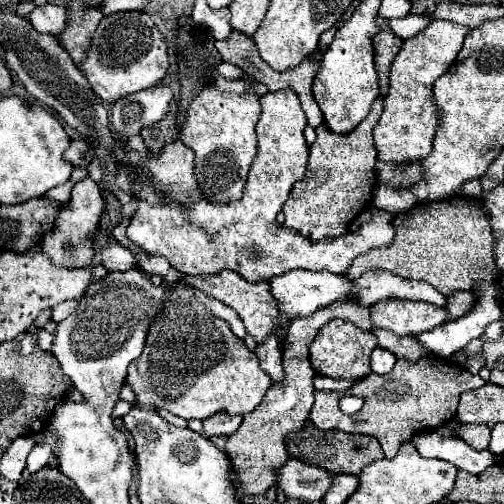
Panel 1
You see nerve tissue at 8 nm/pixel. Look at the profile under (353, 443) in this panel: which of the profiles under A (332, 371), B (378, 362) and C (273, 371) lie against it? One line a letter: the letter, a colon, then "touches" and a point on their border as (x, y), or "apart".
A: apart
B: apart
C: apart

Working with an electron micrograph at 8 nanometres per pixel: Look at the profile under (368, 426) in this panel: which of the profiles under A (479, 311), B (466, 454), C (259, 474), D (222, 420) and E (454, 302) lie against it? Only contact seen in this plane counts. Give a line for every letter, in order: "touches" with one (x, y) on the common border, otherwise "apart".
A: touches (441, 356)
B: touches (420, 432)
C: touches (312, 404)
D: apart
E: apart

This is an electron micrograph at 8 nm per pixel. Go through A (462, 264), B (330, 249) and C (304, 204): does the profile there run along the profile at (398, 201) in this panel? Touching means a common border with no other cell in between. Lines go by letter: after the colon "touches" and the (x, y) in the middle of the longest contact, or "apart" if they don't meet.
A: touches (409, 209)
B: touches (384, 209)
C: touches (373, 194)

